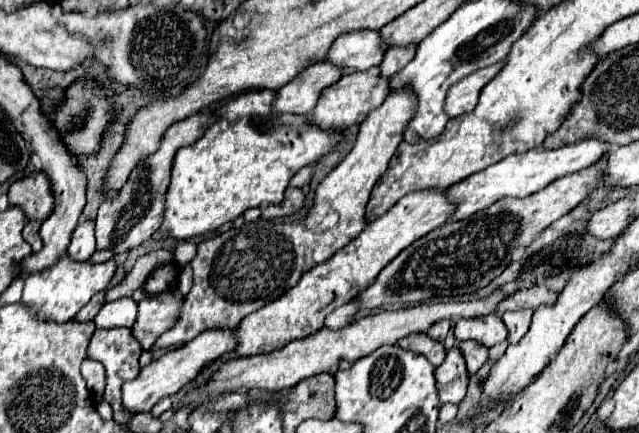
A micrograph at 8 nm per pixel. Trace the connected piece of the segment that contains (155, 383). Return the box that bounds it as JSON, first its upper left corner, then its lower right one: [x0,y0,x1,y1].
[122,330,236,414]

